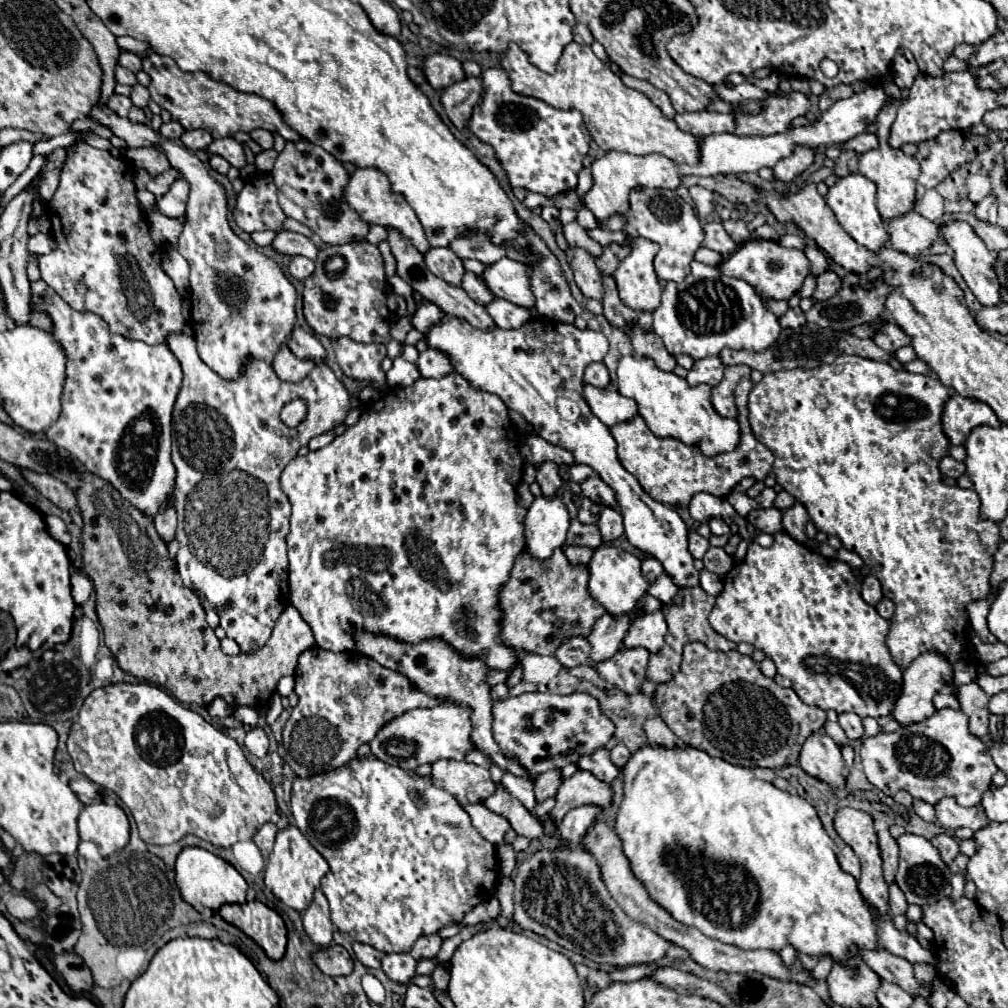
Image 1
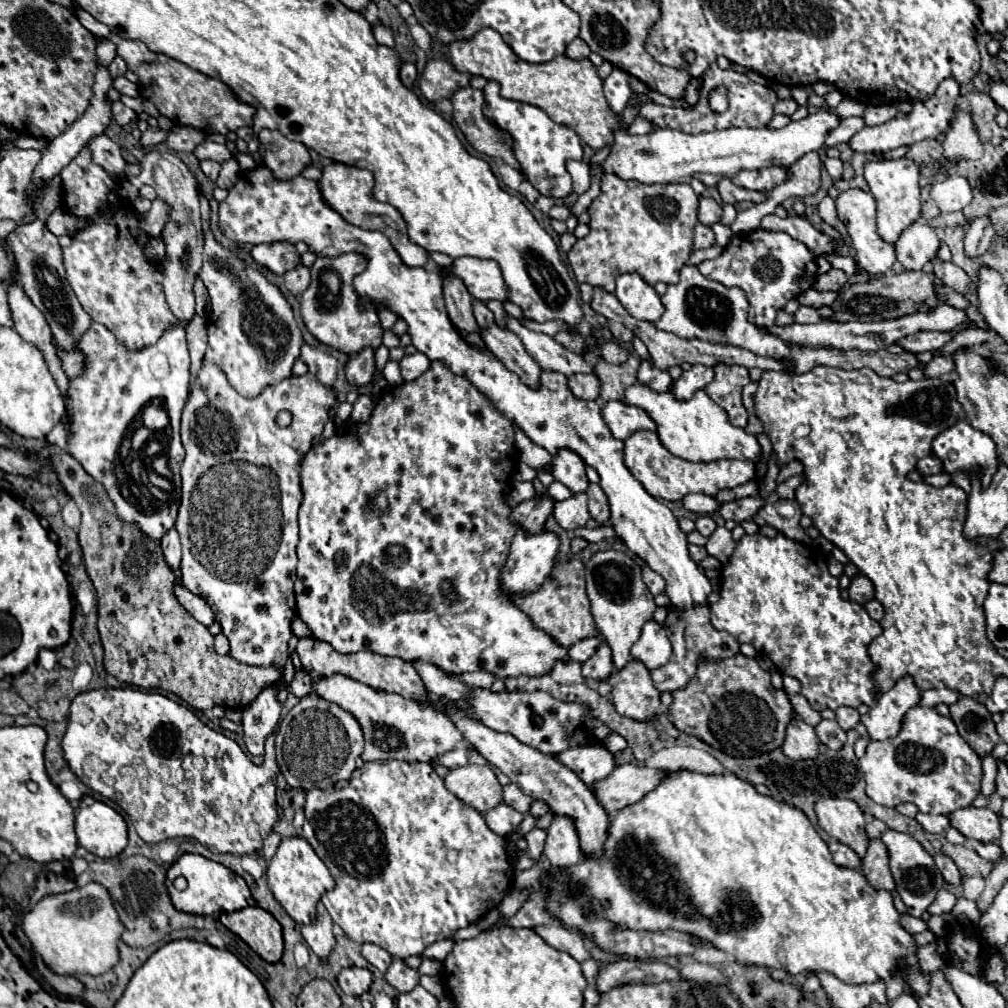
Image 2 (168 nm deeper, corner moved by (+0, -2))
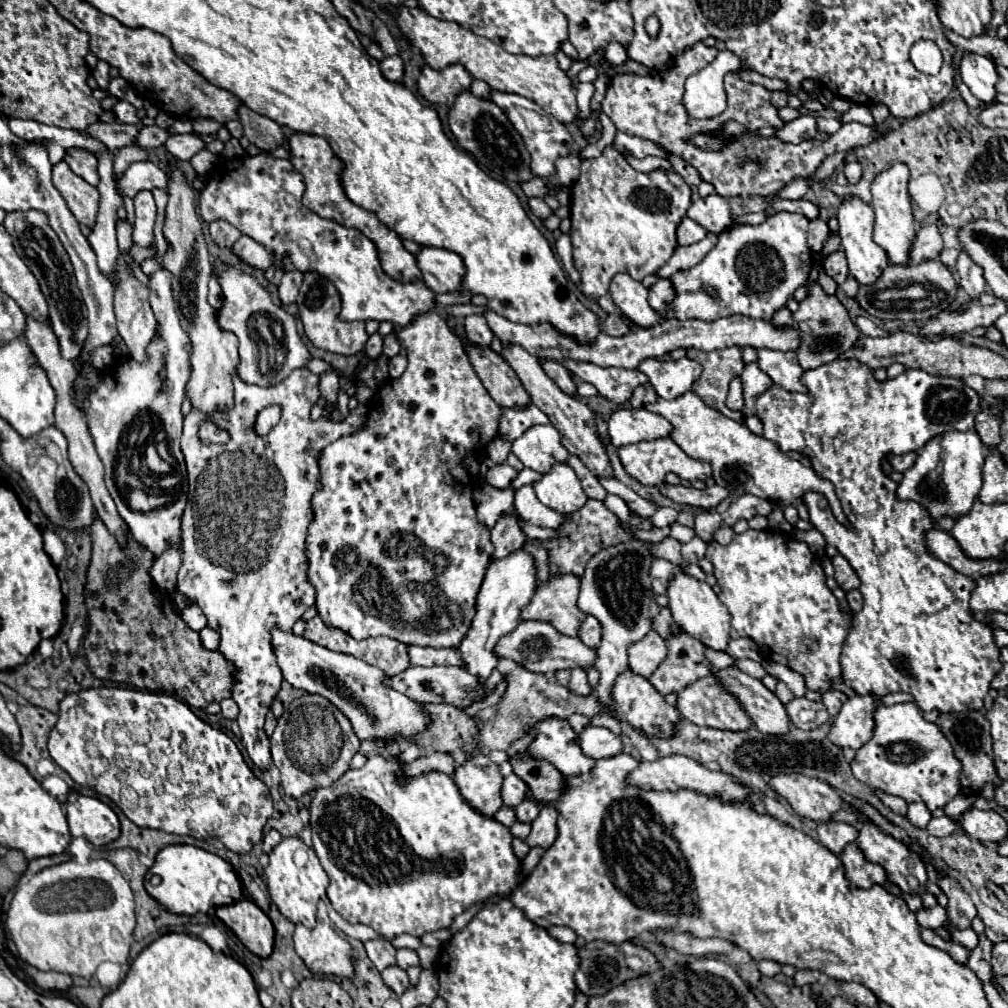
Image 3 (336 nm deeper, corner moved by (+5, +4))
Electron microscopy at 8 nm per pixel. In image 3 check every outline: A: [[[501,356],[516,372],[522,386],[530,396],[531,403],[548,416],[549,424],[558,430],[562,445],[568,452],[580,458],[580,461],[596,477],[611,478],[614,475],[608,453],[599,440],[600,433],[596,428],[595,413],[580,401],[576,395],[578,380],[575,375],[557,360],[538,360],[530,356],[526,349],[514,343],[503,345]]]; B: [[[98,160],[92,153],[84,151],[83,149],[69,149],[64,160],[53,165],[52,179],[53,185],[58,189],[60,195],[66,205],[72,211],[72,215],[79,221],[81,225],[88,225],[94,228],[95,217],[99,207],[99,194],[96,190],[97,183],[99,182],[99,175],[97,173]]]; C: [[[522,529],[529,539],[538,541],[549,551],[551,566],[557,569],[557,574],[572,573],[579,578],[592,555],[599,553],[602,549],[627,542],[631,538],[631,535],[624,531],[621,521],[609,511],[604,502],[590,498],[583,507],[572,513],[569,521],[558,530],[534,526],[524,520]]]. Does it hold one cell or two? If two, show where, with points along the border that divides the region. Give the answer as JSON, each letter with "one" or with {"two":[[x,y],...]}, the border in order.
{"A":{"two":[[541,360],[540,364],[543,372],[564,392],[576,396]]},"B":{"two":[[62,160],[75,175],[95,186]]},"C":{"two":[[556,531],[560,534],[559,537],[547,540],[540,539],[538,541]]}}

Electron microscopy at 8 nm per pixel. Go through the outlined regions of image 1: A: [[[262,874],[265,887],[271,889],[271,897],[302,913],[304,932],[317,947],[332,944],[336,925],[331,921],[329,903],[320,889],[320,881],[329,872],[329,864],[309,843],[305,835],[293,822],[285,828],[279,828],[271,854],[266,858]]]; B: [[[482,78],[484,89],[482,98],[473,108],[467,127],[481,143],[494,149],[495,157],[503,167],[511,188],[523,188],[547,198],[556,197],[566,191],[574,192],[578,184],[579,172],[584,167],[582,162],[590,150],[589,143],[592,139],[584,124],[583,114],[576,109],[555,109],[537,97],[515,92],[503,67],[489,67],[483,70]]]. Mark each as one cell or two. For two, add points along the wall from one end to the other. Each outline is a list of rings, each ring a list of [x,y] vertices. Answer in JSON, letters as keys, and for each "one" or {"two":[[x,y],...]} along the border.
{"A":{"two":[[319,888],[313,893],[306,909],[301,912]]},"B":"one"}

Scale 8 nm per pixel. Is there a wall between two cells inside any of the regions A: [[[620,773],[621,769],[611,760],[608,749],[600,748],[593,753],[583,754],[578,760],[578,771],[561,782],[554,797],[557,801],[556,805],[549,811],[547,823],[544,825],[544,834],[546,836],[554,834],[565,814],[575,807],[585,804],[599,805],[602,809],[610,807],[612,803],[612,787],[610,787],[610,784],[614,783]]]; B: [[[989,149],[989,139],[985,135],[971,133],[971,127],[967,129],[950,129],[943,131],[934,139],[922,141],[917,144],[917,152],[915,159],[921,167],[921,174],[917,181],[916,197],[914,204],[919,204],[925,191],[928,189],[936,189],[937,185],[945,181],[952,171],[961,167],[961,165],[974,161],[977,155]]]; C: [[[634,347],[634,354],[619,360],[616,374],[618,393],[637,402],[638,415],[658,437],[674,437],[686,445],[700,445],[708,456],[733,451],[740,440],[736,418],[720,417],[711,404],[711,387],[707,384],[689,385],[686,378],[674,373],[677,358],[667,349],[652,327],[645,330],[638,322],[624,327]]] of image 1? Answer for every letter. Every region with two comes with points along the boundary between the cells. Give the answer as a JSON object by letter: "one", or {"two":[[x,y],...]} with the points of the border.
{"A":{"two":[[578,769],[587,770],[609,785]]},"B":"one","C":{"two":[[634,354],[648,356],[661,369],[673,372]]}}

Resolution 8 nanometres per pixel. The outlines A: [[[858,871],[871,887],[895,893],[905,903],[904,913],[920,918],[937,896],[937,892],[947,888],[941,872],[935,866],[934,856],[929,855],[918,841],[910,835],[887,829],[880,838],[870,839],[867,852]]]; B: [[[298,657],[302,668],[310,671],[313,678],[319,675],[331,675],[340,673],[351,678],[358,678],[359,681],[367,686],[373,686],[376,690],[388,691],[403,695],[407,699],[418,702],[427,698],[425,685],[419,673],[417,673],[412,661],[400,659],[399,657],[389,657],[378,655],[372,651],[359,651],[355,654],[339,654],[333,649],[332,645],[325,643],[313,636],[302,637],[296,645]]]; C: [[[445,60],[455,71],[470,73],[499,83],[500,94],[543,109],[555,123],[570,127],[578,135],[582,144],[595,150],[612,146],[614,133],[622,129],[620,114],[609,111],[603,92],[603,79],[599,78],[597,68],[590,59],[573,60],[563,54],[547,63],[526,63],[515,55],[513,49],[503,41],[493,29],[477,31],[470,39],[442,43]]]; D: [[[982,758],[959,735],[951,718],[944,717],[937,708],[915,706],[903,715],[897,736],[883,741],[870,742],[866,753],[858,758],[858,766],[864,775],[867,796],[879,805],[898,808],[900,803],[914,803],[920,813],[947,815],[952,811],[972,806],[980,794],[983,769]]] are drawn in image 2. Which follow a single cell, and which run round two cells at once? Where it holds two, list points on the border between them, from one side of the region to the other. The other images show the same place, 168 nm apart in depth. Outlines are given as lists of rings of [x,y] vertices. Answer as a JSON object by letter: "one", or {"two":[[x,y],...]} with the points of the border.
{"A":{"two":[[880,838],[888,854],[888,866],[895,884],[895,892]]},"B":"one","C":"one","D":"one"}

